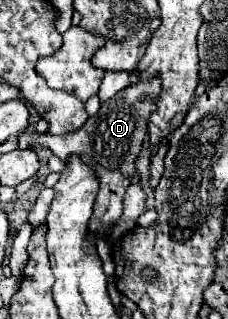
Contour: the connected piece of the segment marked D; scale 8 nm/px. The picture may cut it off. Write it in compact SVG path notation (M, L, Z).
M158 76L140 80L132 86L126 86L124 90L120 90L114 98L102 102L98 114L90 116L88 122L80 130L74 130L72 134L52 136L48 132L44 132L44 134L24 132L18 138L18 148L28 148L30 144L36 144L36 146L40 144L40 146L50 148L62 160L66 160L70 154L76 154L96 172L96 176L100 178L100 192L94 202L94 212L90 218L88 238L92 238L92 240L102 238L108 244L112 242L110 230L122 216L124 194L132 182L132 174L136 174L134 162L142 150L142 142L148 132L148 118L150 118L152 110L156 110L156 98L158 98L160 90L162 90L162 82Z

